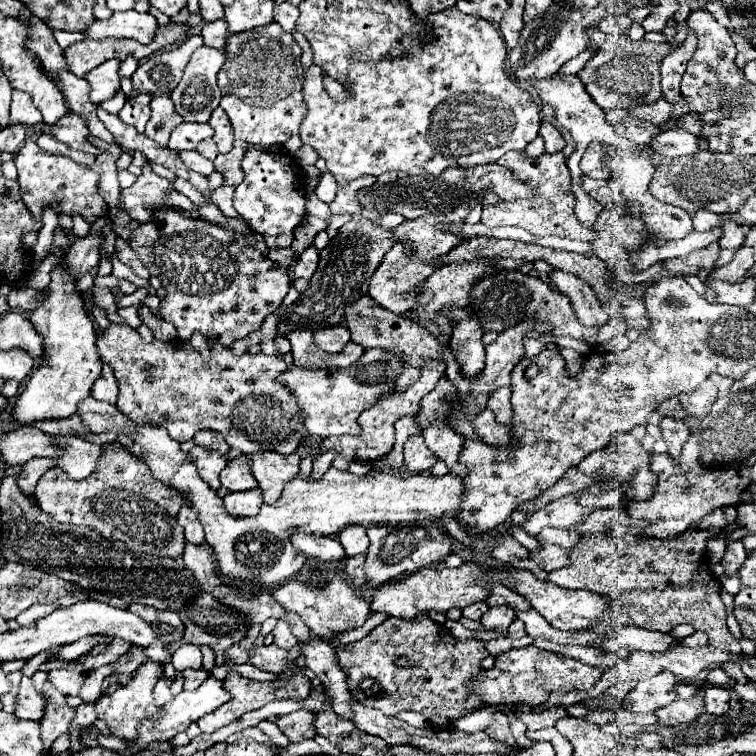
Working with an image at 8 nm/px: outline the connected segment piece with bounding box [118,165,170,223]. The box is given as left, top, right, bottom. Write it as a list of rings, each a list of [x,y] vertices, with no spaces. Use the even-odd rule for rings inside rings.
[[[150,165],[142,167],[142,177],[130,187],[122,189],[120,207],[130,213],[130,217],[138,223],[150,223],[154,215],[164,207],[166,191],[170,191],[168,179],[162,179],[150,171]]]

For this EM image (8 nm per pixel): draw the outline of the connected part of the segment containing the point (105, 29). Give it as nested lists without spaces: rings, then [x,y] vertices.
[[[130,9],[126,13],[114,13],[108,21],[98,21],[88,27],[88,37],[90,39],[102,39],[102,37],[130,37],[136,39],[138,43],[146,45],[154,39],[158,31],[158,21],[150,13],[138,13],[136,9]]]

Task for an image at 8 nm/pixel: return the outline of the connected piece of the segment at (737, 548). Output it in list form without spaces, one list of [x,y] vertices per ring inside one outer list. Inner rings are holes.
[[[730,541],[730,545],[726,547],[726,553],[724,553],[724,559],[722,559],[722,565],[724,565],[724,571],[726,573],[734,573],[742,567],[746,559],[746,551],[742,547],[742,541]]]

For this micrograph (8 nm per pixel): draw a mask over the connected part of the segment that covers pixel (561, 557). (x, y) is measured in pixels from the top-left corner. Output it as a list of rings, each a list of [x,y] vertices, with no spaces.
[[[546,527],[544,531],[540,531],[538,541],[542,549],[538,553],[530,553],[528,557],[550,573],[554,569],[562,569],[570,565],[570,551],[572,547],[578,545],[580,535],[574,531],[566,531],[566,529]]]

